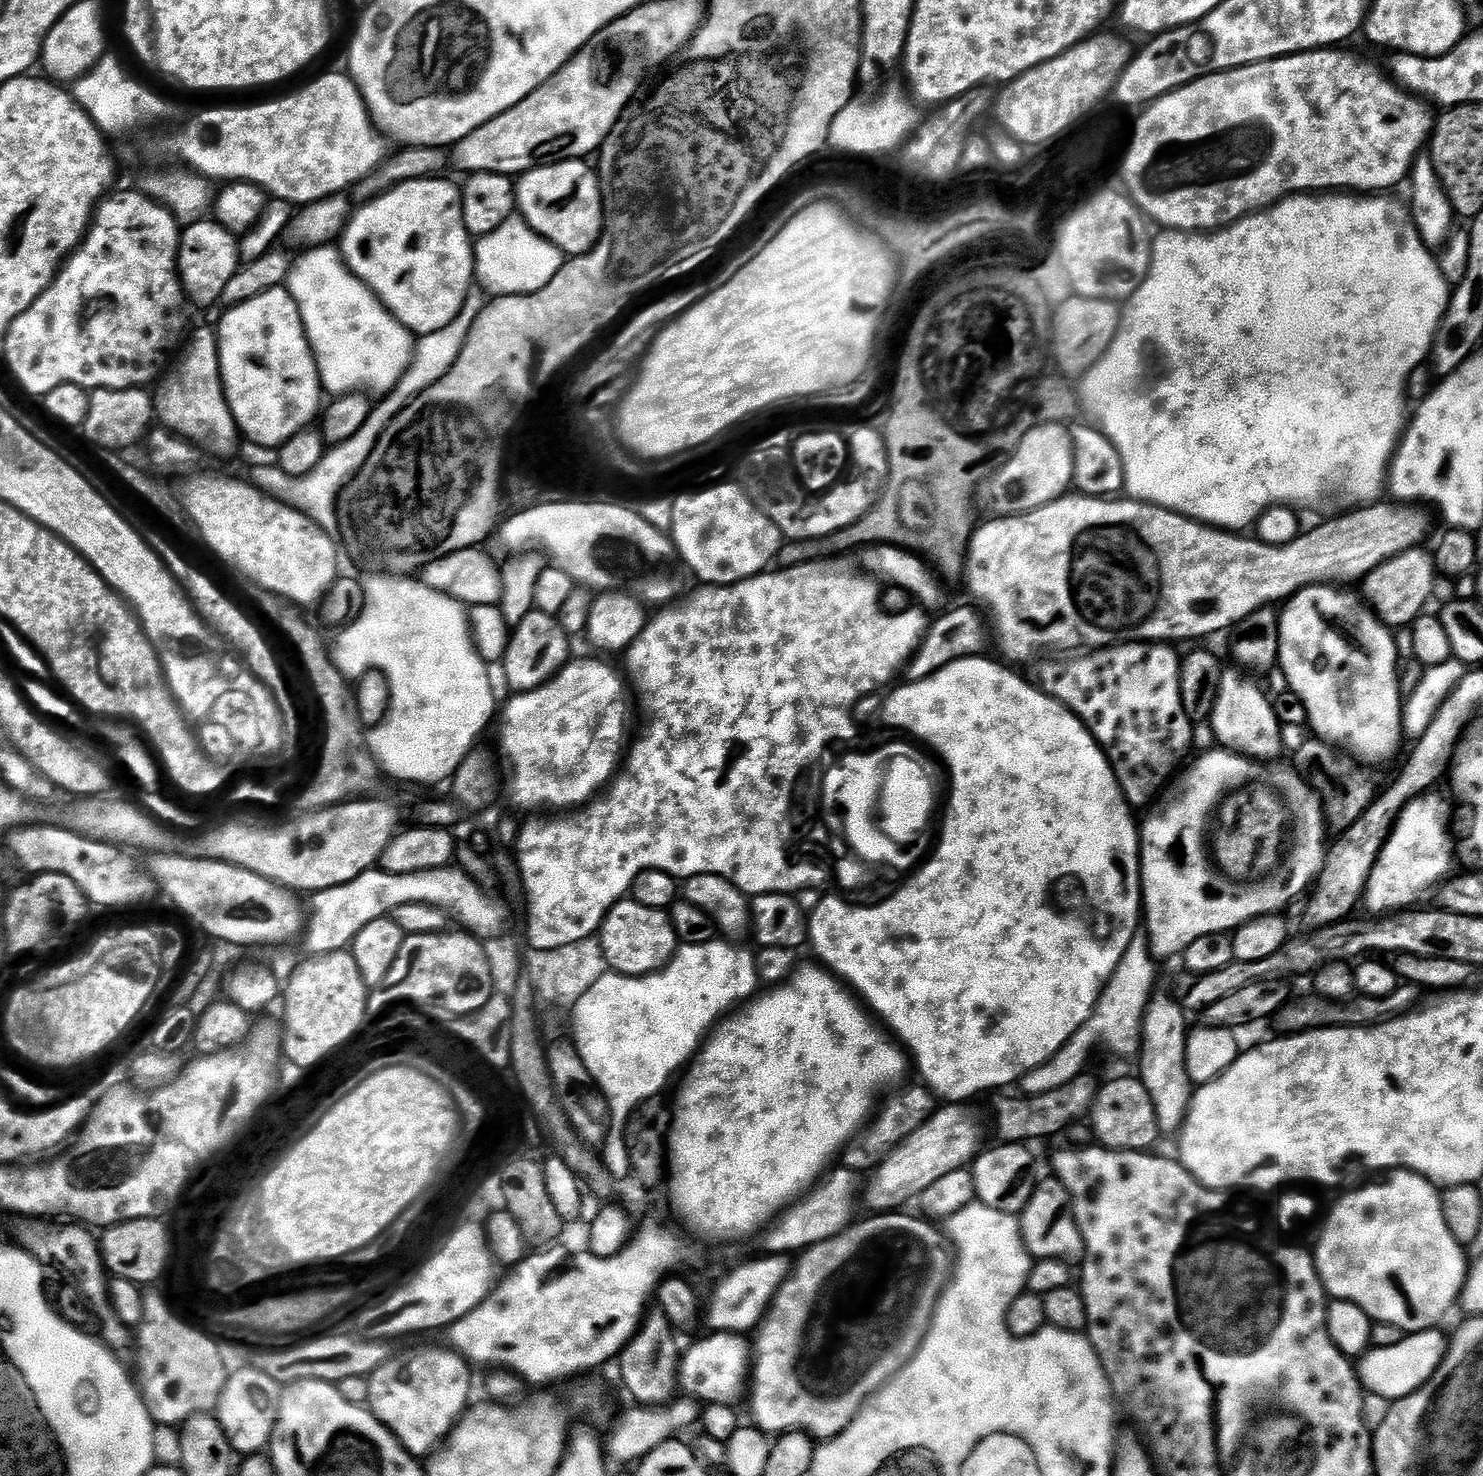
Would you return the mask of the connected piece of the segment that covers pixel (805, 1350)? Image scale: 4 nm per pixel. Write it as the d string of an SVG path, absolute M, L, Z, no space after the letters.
M874 1214L869 1220L853 1223L851 1228L840 1233L826 1242L816 1244L807 1249L795 1263L794 1271L784 1282L779 1296L774 1301L774 1306L769 1308L764 1317L754 1340L754 1394L752 1396L752 1416L755 1427L761 1432L769 1434L783 1434L793 1430L803 1430L817 1441L831 1440L837 1436L854 1417L860 1413L866 1401L873 1394L880 1391L901 1368L905 1368L912 1361L912 1356L920 1348L928 1326L932 1323L932 1313L940 1294L944 1291L950 1280L952 1270L952 1250L947 1237L933 1227L933 1223L912 1217L907 1214Z

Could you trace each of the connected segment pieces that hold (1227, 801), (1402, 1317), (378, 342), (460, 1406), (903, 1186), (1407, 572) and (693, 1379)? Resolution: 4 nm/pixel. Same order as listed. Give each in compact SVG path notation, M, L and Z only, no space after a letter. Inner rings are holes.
M1213 750L1203 753L1203 755L1201 755L1199 758L1196 759L1200 759L1200 760L1194 761L1192 764L1192 768L1185 767L1183 771L1181 771L1179 775L1177 775L1175 779L1171 781L1170 787L1167 789L1166 795L1163 797L1163 799L1159 801L1159 803L1155 805L1155 807L1151 809L1151 812L1153 811L1152 817L1150 817L1149 820L1145 822L1145 824L1143 821L1143 823L1141 823L1138 828L1138 831L1140 833L1140 887L1142 889L1142 924L1143 927L1146 929L1148 946L1151 949L1151 954L1153 957L1155 957L1157 961L1160 962L1161 960L1170 959L1171 956L1179 957L1186 950L1186 946L1190 946L1190 942L1195 942L1197 938L1202 938L1202 934L1214 934L1215 932L1226 932L1232 934L1235 933L1236 929L1240 928L1243 924L1245 924L1246 922L1250 922L1251 920L1253 920L1258 916L1283 913L1285 911L1283 908L1288 908L1289 905L1293 903L1293 901L1295 901L1297 898L1300 898L1302 896L1303 892L1306 891L1308 887L1310 888L1310 885L1313 883L1312 879L1310 878L1310 872L1312 872L1312 868L1314 868L1314 875L1318 877L1320 875L1321 868L1324 865L1326 842L1318 842L1318 862L1308 862L1306 858L1298 858L1298 860L1304 860L1304 862L1298 862L1298 870L1300 870L1300 880L1298 880L1298 882L1292 882L1292 890L1290 890L1290 898L1289 896L1278 896L1278 894L1280 894L1280 888L1270 888L1270 886L1268 886L1268 872L1270 872L1270 868L1272 868L1272 862L1276 860L1276 854L1278 854L1278 844L1280 844L1280 834L1278 834L1278 832L1280 832L1280 820L1282 820L1282 814L1286 814L1286 808L1288 808L1288 804L1286 803L1286 794L1284 793L1284 788L1280 786L1273 786L1271 783L1269 783L1269 781L1260 780L1259 768L1261 767L1257 763L1254 763L1245 756L1237 756L1235 752L1229 752L1227 750ZM1218 880L1220 880L1220 884L1222 884L1220 888L1224 890L1224 894L1220 894L1220 898L1218 898L1218 906L1216 906L1218 910L1200 910L1200 906L1202 906L1202 902L1206 900L1206 892L1208 892L1208 888L1210 888L1210 884L1212 884L1212 882L1214 882L1214 884L1218 884Z
M1396 1170L1385 1184L1372 1184L1369 1188L1360 1188L1357 1192L1348 1192L1339 1201L1332 1205L1332 1212L1327 1220L1323 1221L1319 1229L1320 1241L1314 1247L1314 1259L1316 1261L1316 1271L1320 1273L1320 1281L1324 1284L1325 1293L1329 1297L1354 1302L1354 1306L1361 1308L1368 1317L1377 1324L1389 1324L1398 1326L1406 1334L1414 1332L1427 1332L1435 1329L1436 1324L1448 1311L1459 1301L1461 1292L1464 1291L1466 1279L1466 1263L1464 1264L1465 1249L1456 1241L1454 1234L1450 1234L1450 1229L1446 1227L1446 1218L1442 1218L1442 1206L1440 1205L1441 1193L1437 1185L1431 1180L1420 1176L1417 1172L1407 1170Z
M335 247L314 248L303 253L300 261L291 265L286 287L294 302L300 307L304 319L304 329L308 335L308 345L316 359L316 369L320 375L320 386L329 397L341 398L353 394L380 392L387 394L404 376L404 371L412 365L414 336L382 301L349 270L341 253Z
M448 1346L416 1348L413 1352L404 1352L401 1356L395 1356L385 1360L382 1366L378 1366L371 1376L367 1377L367 1407L373 1416L379 1418L395 1434L405 1452L413 1457L424 1458L455 1428L457 1420L469 1407L468 1395L472 1392L472 1372L468 1368L471 1367L469 1361Z
M960 1102L941 1107L904 1143L889 1152L875 1169L872 1202L878 1210L896 1210L907 1205L911 1197L918 1197L928 1186L960 1169L967 1169L980 1155L980 1128L976 1116Z
M1423 547L1412 548L1409 552L1398 554L1386 563L1378 565L1362 581L1364 596L1368 599L1371 611L1377 620L1389 629L1407 629L1425 611L1432 587L1438 581L1438 573L1433 557L1424 553Z
M716 1332L708 1334L705 1340L697 1339L692 1347L683 1353L679 1364L678 1380L685 1393L691 1394L700 1402L711 1402L712 1404L735 1405L735 1400L744 1392L744 1383L750 1380L750 1344L743 1335L730 1332Z

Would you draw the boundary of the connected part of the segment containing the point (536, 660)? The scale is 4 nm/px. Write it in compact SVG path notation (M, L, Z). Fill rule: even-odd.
M531 611L515 625L511 633L508 649L502 661L504 680L513 689L513 693L533 692L548 683L565 664L569 663L568 656L569 633L565 632L557 617L545 612Z

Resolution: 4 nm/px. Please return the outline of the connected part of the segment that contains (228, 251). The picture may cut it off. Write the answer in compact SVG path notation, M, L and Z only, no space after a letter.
M205 218L183 229L178 271L181 289L189 301L193 300L200 308L208 308L212 303L215 305L239 267L237 237L215 219Z

